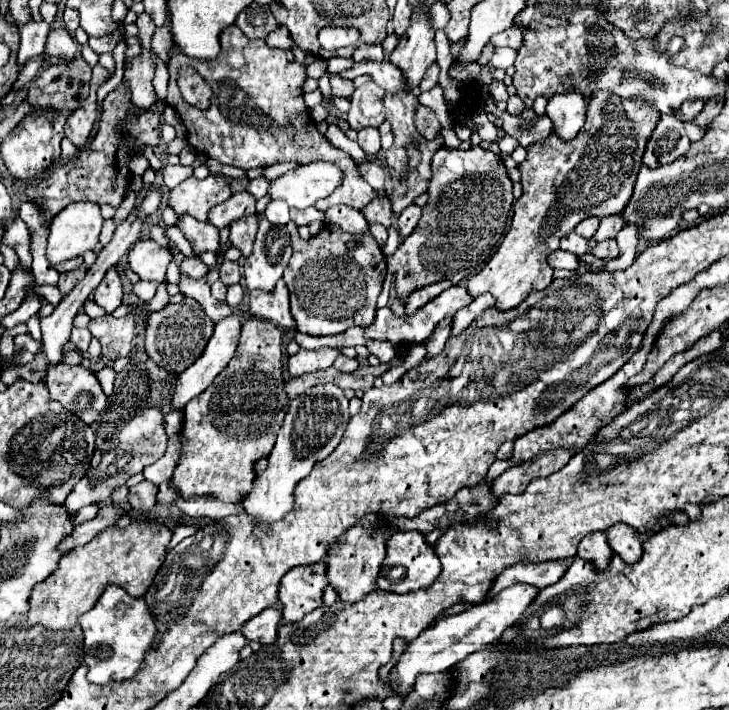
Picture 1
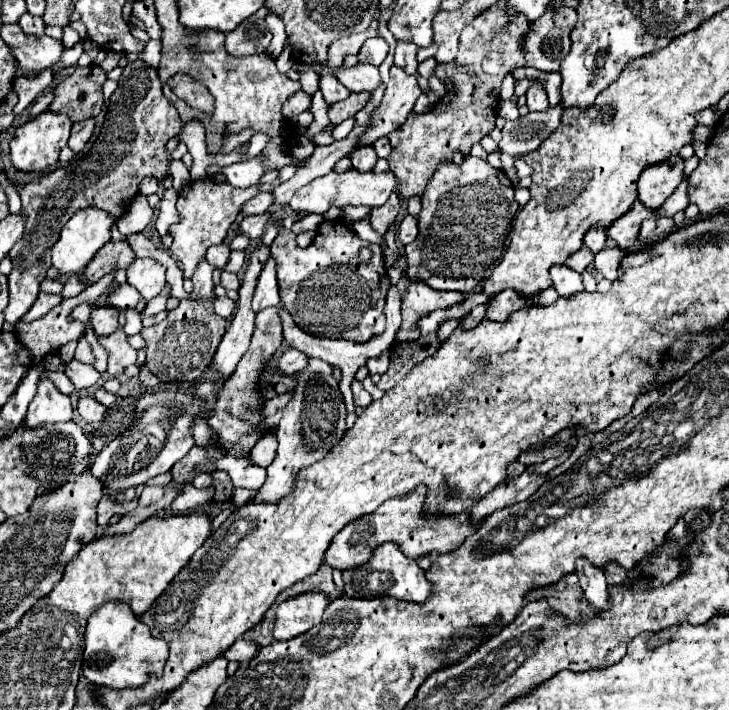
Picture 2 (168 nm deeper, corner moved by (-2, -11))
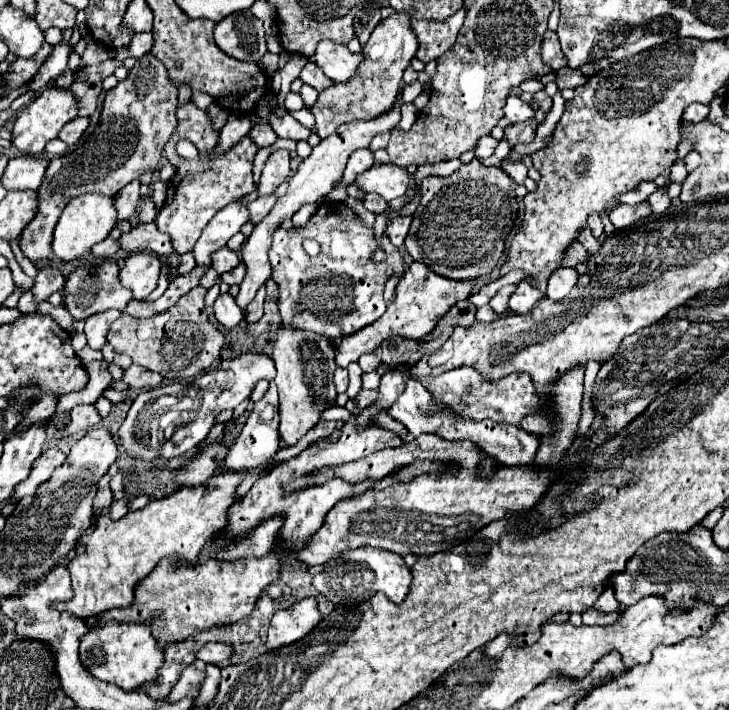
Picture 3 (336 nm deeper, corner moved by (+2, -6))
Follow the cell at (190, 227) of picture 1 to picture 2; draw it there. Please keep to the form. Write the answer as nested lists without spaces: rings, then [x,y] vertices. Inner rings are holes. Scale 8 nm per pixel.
[[[216,244],[206,250],[206,262],[216,268],[224,268],[228,262],[228,256],[230,256],[230,248],[226,244]]]

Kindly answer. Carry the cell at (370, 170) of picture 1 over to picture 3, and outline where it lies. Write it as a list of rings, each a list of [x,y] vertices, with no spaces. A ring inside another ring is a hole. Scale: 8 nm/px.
[[[386,163],[380,167],[372,167],[370,171],[362,173],[356,183],[366,193],[378,193],[386,201],[402,197],[410,189],[410,175],[406,169]]]

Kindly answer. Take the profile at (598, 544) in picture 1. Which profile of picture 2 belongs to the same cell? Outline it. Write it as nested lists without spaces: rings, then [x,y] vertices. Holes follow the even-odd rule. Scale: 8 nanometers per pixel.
[[[586,558],[576,560],[576,574],[580,578],[580,586],[592,606],[598,610],[608,608],[608,584],[604,578],[604,570],[594,566]]]

